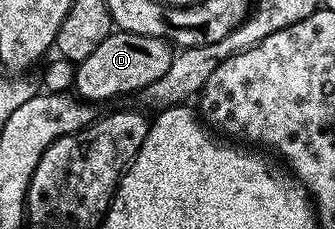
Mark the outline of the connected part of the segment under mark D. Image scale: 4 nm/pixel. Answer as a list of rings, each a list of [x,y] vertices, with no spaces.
[[[113,32],[86,56],[74,70],[74,94],[75,97],[93,104],[108,102],[111,98],[120,98],[123,94],[135,95],[145,90],[154,80],[159,80],[172,63],[174,50],[169,43],[162,38],[154,36],[138,36],[137,34],[125,34]]]

